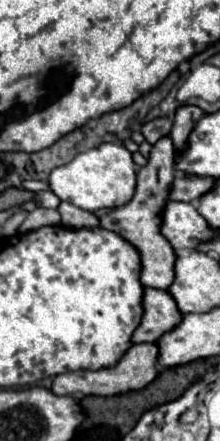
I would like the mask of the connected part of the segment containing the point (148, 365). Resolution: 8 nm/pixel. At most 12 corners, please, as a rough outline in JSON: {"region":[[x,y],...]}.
{"region":[[133,345],[117,367],[57,375],[57,395],[141,391],[157,379],[157,345]]}

